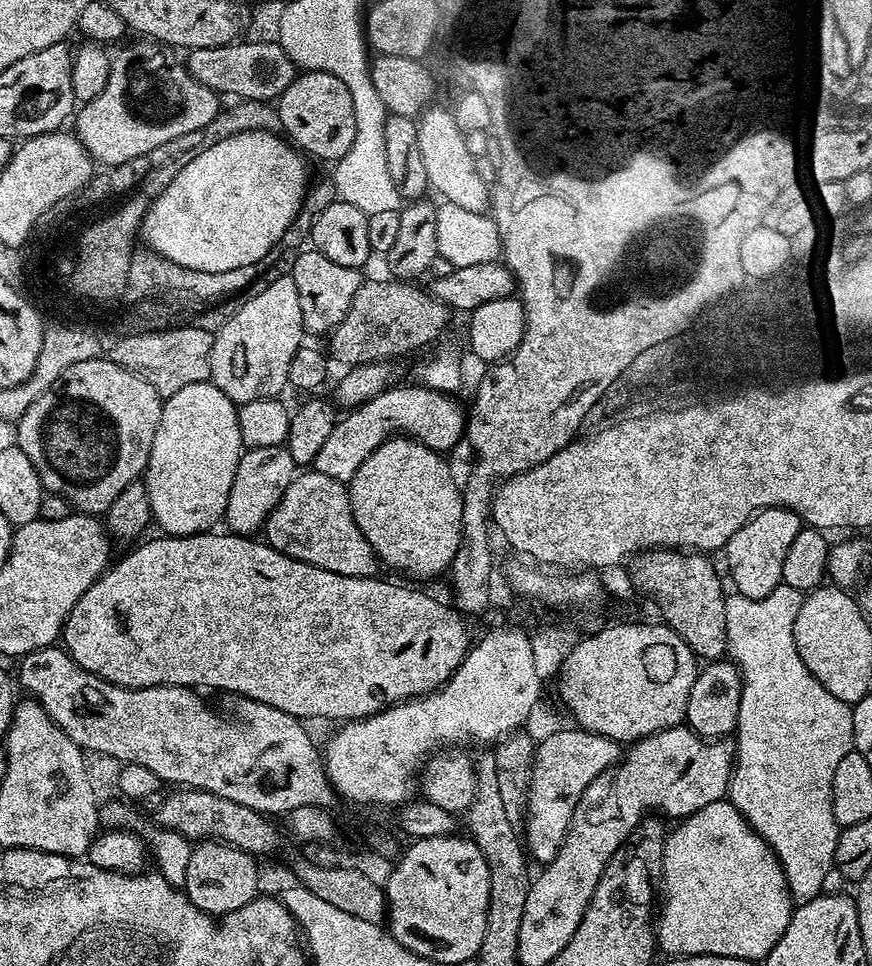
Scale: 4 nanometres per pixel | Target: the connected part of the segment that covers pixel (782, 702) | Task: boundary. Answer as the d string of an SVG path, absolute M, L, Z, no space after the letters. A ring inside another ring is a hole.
M780 583L766 598L725 595L727 655L731 663L742 666L742 698L734 733L734 763L728 783L727 799L746 818L746 822L772 848L786 874L788 893L797 905L810 902L825 891L828 871L834 868L834 850L841 824L834 818L832 787L838 762L853 751L854 718L852 705L834 698L802 662L794 642L794 622L802 610L805 593Z

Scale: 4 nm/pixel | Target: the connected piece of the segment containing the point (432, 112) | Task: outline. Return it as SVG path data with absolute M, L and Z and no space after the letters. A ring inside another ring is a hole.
M432 106L419 117L418 146L426 165L428 187L448 201L465 210L487 213L490 208L490 184L477 173L475 156L467 149L465 132L456 125L456 113L451 107Z

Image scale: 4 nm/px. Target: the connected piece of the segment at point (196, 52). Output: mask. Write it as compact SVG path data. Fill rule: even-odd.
M247 40L233 41L231 44L223 44L218 47L204 47L191 49L186 56L188 72L198 78L203 85L210 86L217 94L226 96L232 94L234 98L243 100L267 100L279 99L281 93L290 86L293 78L298 75L298 69L289 55L282 50L279 41L273 40Z

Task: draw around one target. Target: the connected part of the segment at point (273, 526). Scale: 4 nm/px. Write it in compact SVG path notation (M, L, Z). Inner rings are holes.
M313 468L297 473L294 482L286 488L281 502L278 502L278 506L271 511L270 518L267 519L264 527L265 534L265 541L272 548L286 553L288 557L294 557L295 560L318 566L319 569L331 573L344 574L346 577L372 577L380 570L376 552L366 541L365 535L354 520L347 485Z

